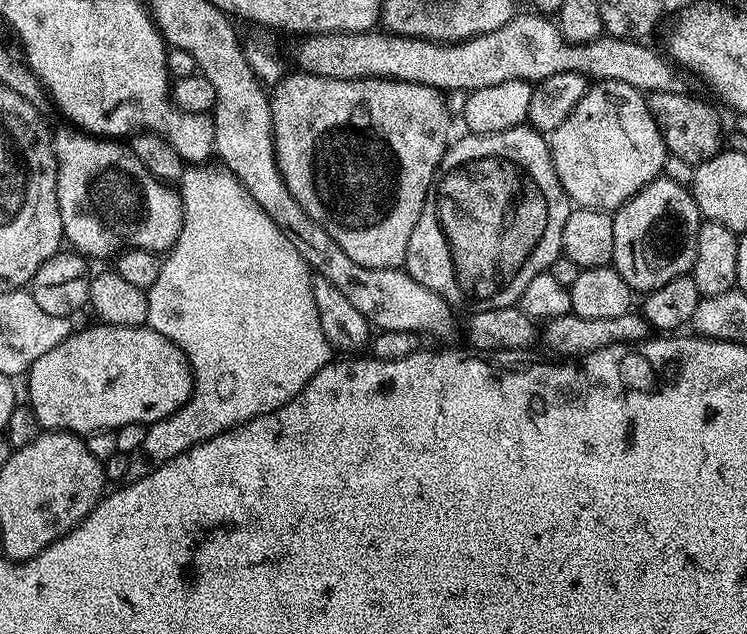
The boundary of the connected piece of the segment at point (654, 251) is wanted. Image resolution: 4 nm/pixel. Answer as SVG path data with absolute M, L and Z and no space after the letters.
M657 178L651 180L637 196L632 196L615 209L612 216L614 222L614 254L612 264L623 280L628 283L636 294L647 294L658 286L666 286L679 276L687 276L692 271L692 263L698 254L698 230L702 217L694 202L691 191L685 185Z

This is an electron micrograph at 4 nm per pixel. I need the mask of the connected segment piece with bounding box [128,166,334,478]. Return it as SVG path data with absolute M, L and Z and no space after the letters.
M204 166L185 167L184 177L178 181L180 206L184 210L184 225L180 228L176 243L163 257L158 278L152 283L151 288L147 289L147 327L170 338L170 342L174 342L174 346L178 346L184 357L188 359L188 365L192 367L192 396L174 414L170 414L164 420L159 420L156 424L148 425L146 442L142 449L142 456L148 460L133 459L128 471L129 477L132 478L150 474L159 465L170 462L170 458L190 450L195 444L206 442L223 432L230 432L238 424L245 424L248 420L258 418L262 414L270 414L278 410L283 404L289 404L303 390L306 382L310 382L310 378L314 378L314 374L318 374L318 370L322 370L329 364L334 356L332 345L328 343L326 334L322 334L322 322L318 322L318 306L314 306L313 273L310 271L310 265L304 261L302 254L298 254L294 242L290 242L290 238L286 238L286 234L278 230L278 226L274 226L266 210L262 210L262 206L258 206L258 202L250 198L250 194L241 186L236 176L227 170L207 172L206 169L207 167Z

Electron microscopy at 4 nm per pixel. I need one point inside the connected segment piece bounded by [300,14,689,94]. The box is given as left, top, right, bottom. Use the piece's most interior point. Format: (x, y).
(530, 48)

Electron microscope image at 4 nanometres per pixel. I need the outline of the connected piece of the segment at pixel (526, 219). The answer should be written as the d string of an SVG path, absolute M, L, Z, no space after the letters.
M521 126L502 130L498 134L464 134L460 141L453 143L447 149L442 162L436 171L436 177L432 179L432 189L428 192L426 202L422 206L422 214L418 214L418 222L414 226L414 234L410 234L410 246L406 246L406 258L403 269L410 274L414 282L426 286L434 294L438 294L444 303L456 308L468 308L472 312L482 310L498 310L499 308L511 308L519 305L522 290L530 286L530 281L538 278L538 274L547 272L550 265L562 255L562 230L566 227L566 218L570 218L573 203L569 200L562 182L558 178L558 170L554 170L552 161L552 149L545 133L537 132L531 126Z

